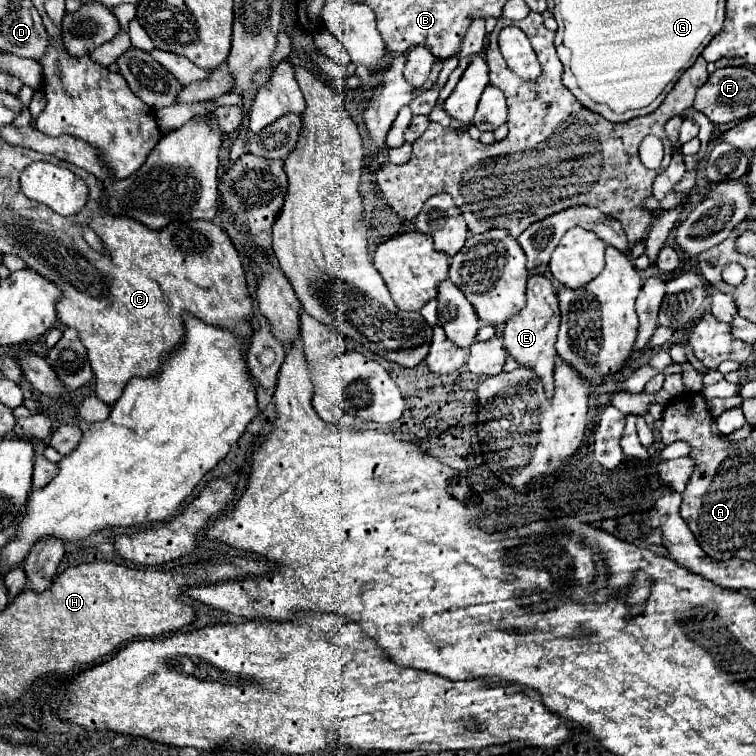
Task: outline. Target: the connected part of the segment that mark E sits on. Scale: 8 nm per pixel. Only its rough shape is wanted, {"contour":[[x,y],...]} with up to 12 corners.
{"contour":[[542,274],[504,324],[504,346],[552,396],[560,310]]}

